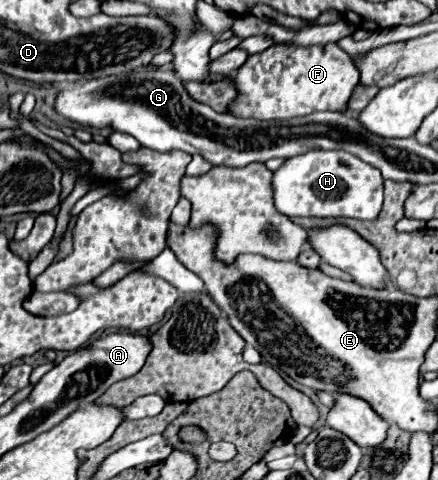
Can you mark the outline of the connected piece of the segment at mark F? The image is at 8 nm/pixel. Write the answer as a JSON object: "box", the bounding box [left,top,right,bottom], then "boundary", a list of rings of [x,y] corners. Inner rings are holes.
{"box":[230,43,360,119],"boundary":[[[280,43],[262,53],[250,55],[248,63],[238,69],[236,85],[240,85],[240,93],[244,93],[244,97],[238,95],[232,107],[234,111],[230,113],[256,119],[294,119],[298,115],[310,115],[316,111],[344,111],[358,81],[360,73],[356,73],[352,57],[336,43],[308,47]],[[274,63],[282,65],[280,77],[272,75]]]}

